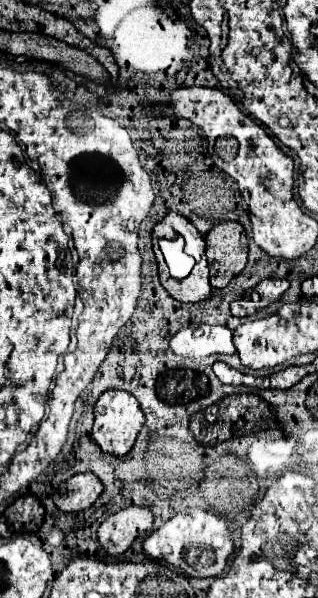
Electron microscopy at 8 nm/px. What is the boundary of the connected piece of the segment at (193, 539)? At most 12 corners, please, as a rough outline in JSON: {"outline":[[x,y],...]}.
{"outline":[[176,513],[144,555],[196,579],[220,575],[234,551],[226,521]]}

